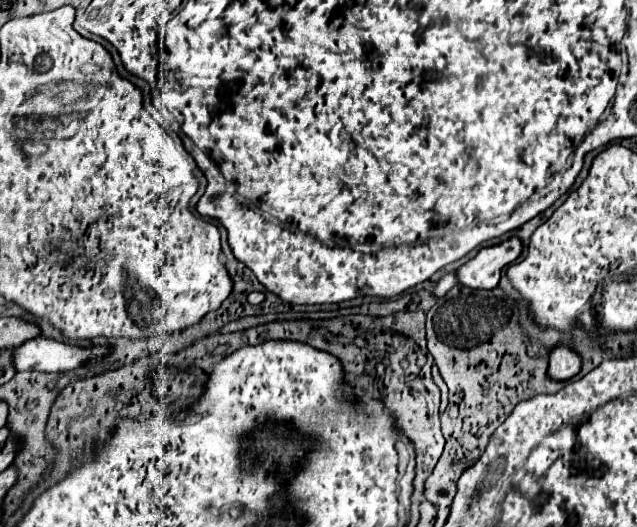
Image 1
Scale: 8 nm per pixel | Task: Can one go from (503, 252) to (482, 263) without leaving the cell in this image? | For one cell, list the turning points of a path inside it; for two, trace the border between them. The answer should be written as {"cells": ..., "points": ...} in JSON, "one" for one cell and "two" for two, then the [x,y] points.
{"cells":"one","points":[[483,261]]}

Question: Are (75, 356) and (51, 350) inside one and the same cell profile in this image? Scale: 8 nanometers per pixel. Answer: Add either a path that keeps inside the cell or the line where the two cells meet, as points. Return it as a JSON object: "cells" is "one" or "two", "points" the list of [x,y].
{"cells":"one","points":[[72,361]]}

